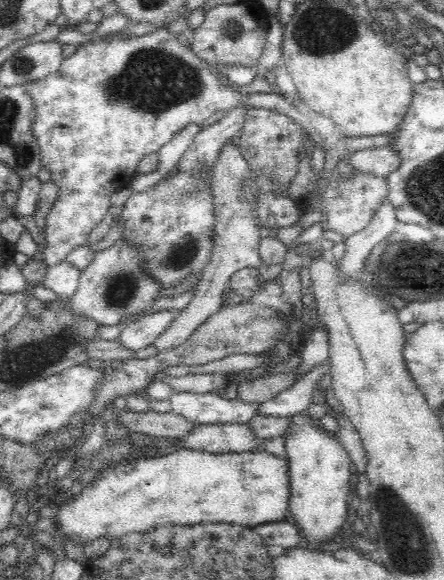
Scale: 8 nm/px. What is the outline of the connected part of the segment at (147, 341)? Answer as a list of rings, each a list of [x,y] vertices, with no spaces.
[[[161,310],[124,325],[121,334],[117,336],[117,341],[121,343],[123,349],[129,349],[136,354],[138,350],[147,348],[154,344],[155,339],[163,332],[169,322],[179,313],[179,311]]]

